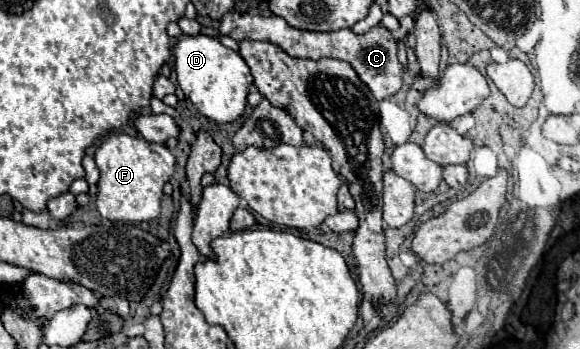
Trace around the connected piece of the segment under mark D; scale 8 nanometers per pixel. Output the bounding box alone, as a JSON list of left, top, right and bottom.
[173,35,253,123]

